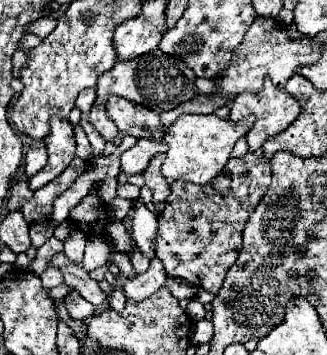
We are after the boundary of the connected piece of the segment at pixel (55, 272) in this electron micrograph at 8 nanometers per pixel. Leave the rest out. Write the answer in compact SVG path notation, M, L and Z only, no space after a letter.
M49 266L39 278L41 278L41 284L45 284L45 288L51 290L51 288L61 284L61 270L55 268L55 266Z

